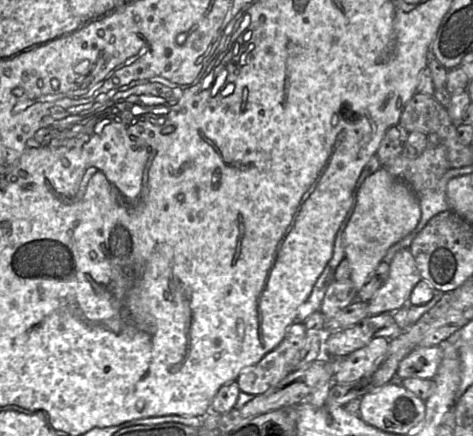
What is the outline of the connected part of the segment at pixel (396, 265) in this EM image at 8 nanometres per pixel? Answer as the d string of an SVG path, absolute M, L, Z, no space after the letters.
M410 248L398 251L390 262L387 281L368 301L369 315L395 312L408 305L411 292L421 279Z

